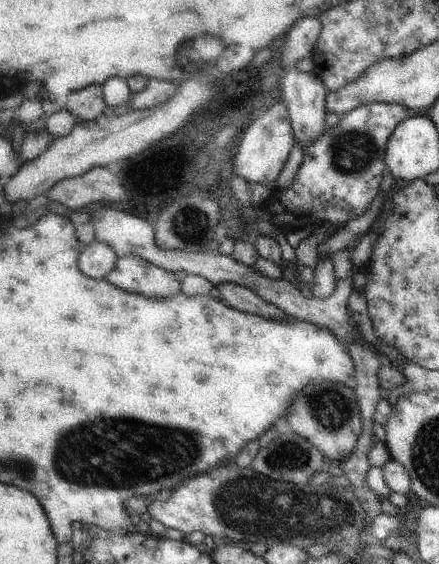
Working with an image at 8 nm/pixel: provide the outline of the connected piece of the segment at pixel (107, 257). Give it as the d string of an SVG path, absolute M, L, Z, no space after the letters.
M92 240L82 248L78 256L78 263L84 275L94 277L94 279L108 279L110 273L116 269L117 258L110 245Z

